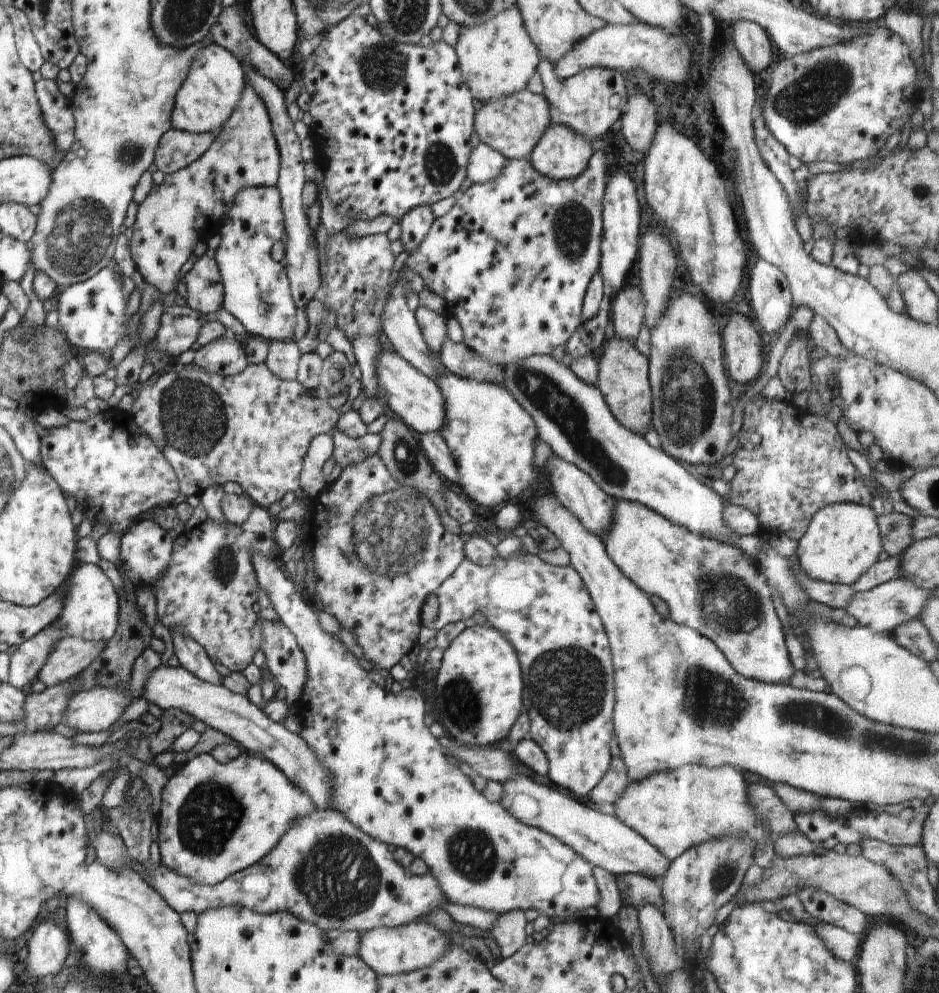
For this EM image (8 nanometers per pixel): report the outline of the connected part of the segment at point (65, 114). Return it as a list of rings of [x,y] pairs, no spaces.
[[[40,77],[36,81],[36,96],[57,151],[66,154],[75,139],[75,118],[71,101],[58,89],[56,80]]]

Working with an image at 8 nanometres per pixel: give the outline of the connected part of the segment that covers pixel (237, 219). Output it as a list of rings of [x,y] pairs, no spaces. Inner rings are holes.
[[[275,186],[242,187],[233,201],[225,206],[218,234],[221,242],[215,250],[214,260],[219,266],[224,287],[223,307],[254,337],[262,337],[269,342],[293,340],[297,308],[292,300],[289,278],[286,269],[270,255],[272,245],[285,234],[280,191]]]

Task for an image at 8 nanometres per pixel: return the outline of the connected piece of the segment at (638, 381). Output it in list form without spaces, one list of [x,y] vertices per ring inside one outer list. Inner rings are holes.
[[[614,336],[608,339],[598,361],[595,386],[604,395],[610,412],[628,430],[644,436],[651,426],[651,388],[649,383],[648,357],[640,354],[635,343]]]

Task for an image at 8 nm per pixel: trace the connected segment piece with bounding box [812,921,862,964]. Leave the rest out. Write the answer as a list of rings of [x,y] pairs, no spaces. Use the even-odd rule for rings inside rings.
[[[818,921],[812,928],[835,957],[842,956],[845,960],[855,964],[858,960],[862,936],[821,921]]]

